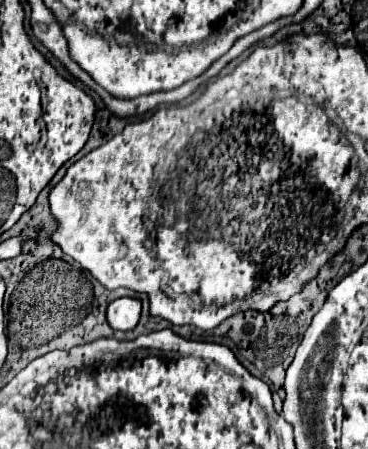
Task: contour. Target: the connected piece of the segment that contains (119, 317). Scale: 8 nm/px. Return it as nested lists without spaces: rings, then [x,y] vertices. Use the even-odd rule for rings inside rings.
[[[121,297],[109,303],[107,323],[117,331],[131,331],[141,315],[141,301],[131,297]]]

